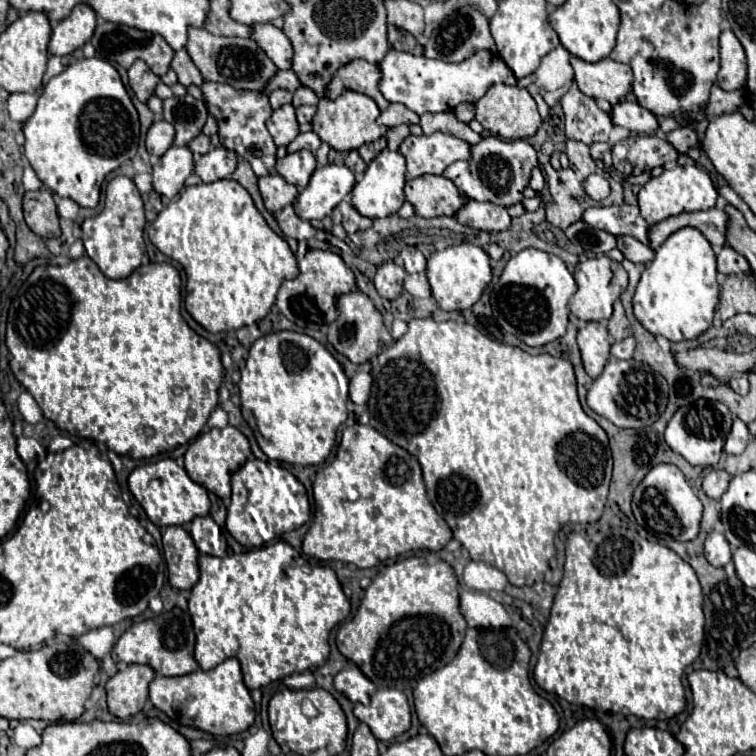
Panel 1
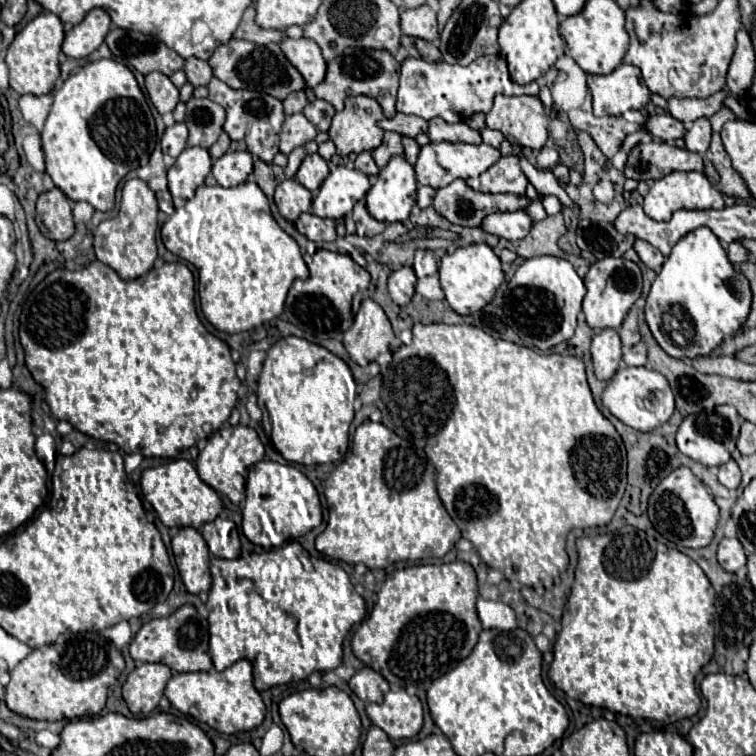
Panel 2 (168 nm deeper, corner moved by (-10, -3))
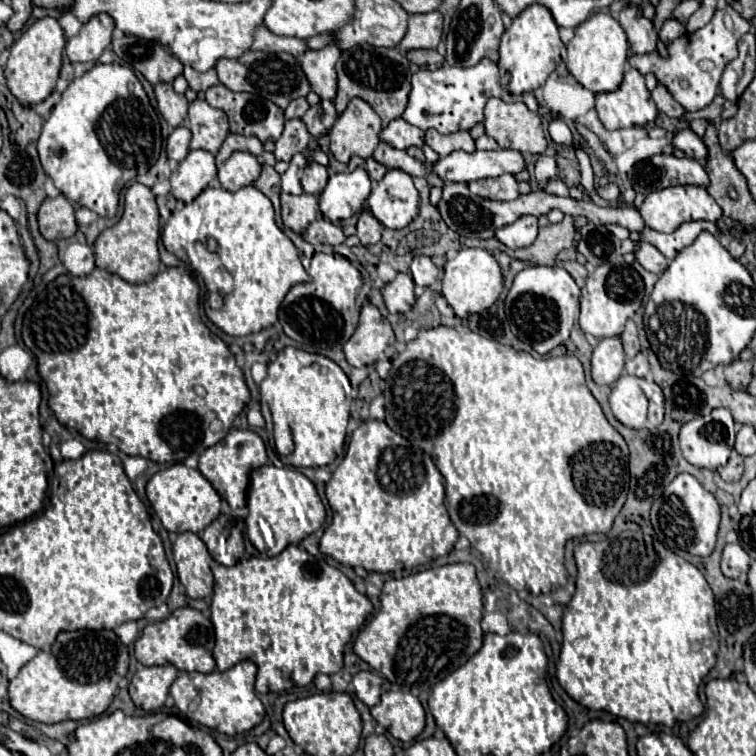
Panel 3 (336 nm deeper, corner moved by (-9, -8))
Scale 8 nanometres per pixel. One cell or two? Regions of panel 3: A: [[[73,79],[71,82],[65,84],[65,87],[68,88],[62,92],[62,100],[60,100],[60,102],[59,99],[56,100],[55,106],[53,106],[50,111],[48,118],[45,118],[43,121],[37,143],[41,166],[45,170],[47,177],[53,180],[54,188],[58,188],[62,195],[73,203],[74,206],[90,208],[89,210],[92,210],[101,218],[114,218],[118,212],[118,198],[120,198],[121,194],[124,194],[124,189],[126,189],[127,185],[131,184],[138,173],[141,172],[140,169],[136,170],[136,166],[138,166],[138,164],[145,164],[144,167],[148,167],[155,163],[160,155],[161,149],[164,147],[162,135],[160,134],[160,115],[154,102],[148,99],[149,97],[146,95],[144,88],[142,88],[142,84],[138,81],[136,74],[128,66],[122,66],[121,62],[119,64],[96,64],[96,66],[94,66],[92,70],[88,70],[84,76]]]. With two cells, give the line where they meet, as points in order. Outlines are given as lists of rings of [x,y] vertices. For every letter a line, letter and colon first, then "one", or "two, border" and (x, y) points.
A: one

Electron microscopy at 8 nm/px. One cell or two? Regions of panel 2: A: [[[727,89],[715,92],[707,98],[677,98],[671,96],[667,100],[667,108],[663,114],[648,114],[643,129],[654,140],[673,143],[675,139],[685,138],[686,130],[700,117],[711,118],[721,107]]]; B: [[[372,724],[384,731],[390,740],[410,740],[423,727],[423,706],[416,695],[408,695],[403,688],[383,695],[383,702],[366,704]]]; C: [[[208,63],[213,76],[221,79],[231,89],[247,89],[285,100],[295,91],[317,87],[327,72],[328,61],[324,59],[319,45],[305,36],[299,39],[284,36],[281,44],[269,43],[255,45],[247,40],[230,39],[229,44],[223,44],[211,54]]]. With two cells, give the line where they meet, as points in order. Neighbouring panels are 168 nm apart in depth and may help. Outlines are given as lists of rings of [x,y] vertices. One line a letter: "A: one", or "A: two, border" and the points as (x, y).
A: two, border (665, 113), (667, 112), (678, 119), (686, 129)
B: one
C: two, border (280, 44), (282, 53), (296, 68), (308, 87)

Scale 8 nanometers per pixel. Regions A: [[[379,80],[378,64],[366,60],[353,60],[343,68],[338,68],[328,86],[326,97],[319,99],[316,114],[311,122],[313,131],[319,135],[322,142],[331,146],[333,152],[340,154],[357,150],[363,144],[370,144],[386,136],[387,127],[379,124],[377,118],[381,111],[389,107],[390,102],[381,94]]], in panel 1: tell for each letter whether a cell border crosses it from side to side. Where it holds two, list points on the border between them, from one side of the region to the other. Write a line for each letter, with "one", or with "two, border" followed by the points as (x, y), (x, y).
A: two, border (326, 97), (333, 98), (346, 90), (352, 89), (368, 95), (382, 110)

